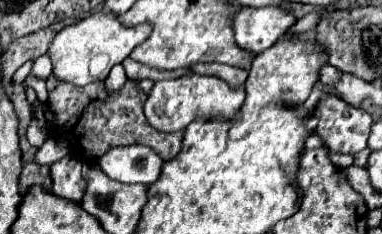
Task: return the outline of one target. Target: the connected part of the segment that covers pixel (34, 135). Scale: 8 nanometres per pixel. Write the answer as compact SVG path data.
M36 116L32 118L32 122L30 122L28 130L26 130L26 138L28 138L28 142L30 142L34 148L42 146L42 144L44 144L44 140L46 140L46 134L44 134L44 130L40 128L40 124L38 124Z

